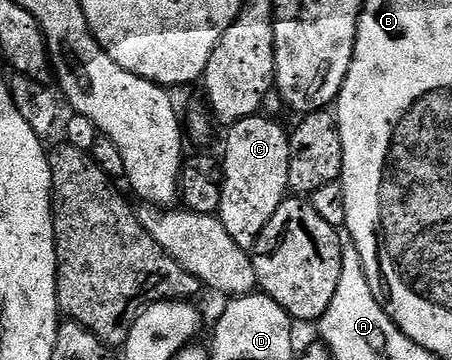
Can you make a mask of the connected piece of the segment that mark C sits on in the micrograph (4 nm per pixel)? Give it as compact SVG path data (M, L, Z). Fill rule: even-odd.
M265 114L250 115L239 123L233 124L226 135L226 156L220 159L222 169L222 196L218 218L222 220L224 229L228 229L228 237L240 245L240 249L250 251L256 245L264 225L272 221L272 213L280 209L280 205L288 197L290 182L288 181L288 161L290 160L290 137L287 128L282 128L274 119L265 119Z

